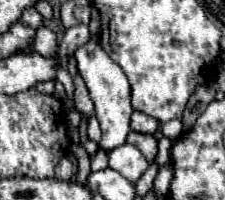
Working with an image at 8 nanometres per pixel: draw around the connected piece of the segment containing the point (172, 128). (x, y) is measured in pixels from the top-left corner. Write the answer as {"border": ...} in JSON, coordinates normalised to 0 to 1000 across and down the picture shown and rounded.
{"border":[[[738,605],[738,615],[720,615],[720,665],[738,675],[738,685],[764,685],[764,695],[782,695],[800,665],[809,665],[809,605]]]}

